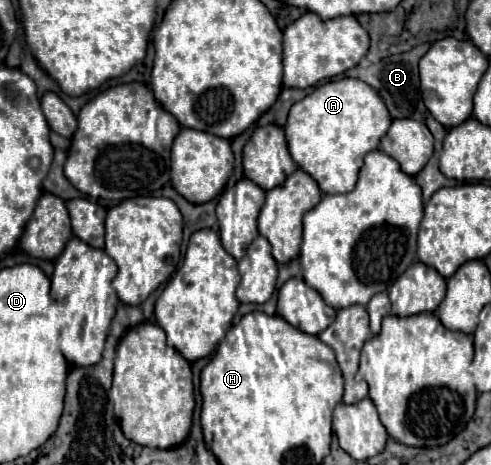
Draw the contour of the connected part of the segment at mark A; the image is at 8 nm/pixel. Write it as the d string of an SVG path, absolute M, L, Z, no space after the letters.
M338 79L316 87L302 101L294 103L284 127L288 151L294 163L304 169L322 193L350 193L364 165L364 155L376 151L392 119L380 95L360 79Z

